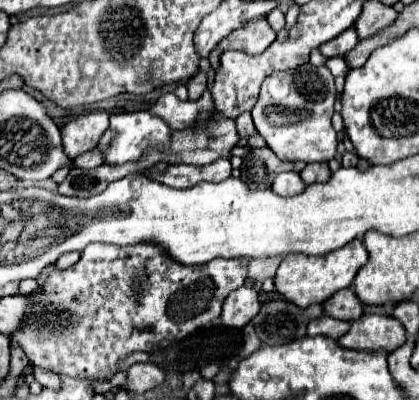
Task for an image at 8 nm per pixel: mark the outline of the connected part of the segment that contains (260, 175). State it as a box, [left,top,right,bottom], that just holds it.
[242,148,306,190]

